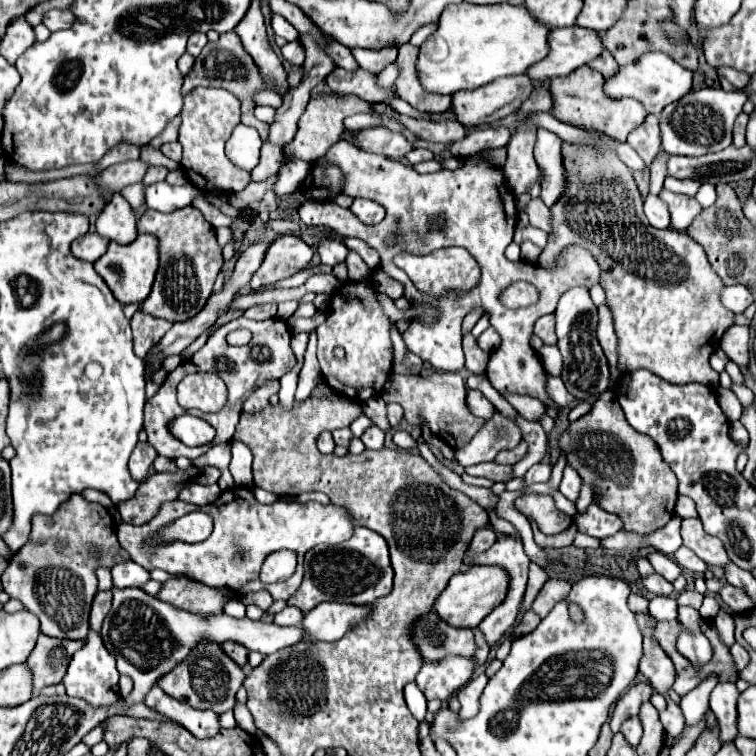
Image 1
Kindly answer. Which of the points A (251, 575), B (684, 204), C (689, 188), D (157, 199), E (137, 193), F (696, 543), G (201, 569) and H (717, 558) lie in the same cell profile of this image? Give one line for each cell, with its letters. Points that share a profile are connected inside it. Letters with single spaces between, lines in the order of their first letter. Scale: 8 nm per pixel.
A G
B
C
D
E
F H

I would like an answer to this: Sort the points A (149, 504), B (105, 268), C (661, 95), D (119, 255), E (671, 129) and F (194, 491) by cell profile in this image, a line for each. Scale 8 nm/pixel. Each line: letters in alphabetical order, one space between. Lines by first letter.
A
B D
C
E
F

